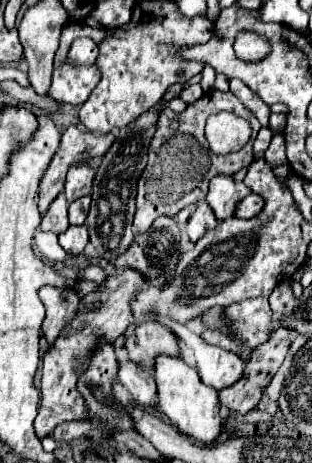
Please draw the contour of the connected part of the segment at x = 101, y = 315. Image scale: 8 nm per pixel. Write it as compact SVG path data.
M125 269L115 277L109 277L101 289L85 295L81 299L77 317L69 327L61 331L61 335L55 341L55 347L47 351L43 357L43 379L41 379L41 403L39 413L35 417L35 433L39 439L51 435L51 431L61 421L73 421L73 419L85 419L87 409L83 403L81 393L77 391L77 373L75 367L85 365L85 359L89 351L99 341L115 341L121 333L125 333L127 325L131 323L131 299L145 287L145 277L137 273L137 269Z

